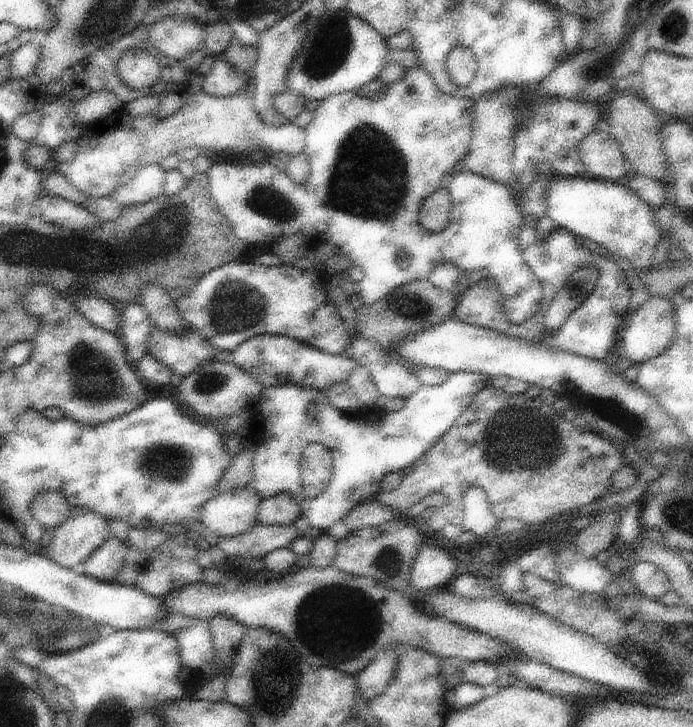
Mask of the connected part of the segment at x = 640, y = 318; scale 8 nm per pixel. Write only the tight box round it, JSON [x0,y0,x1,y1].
[618,296,676,365]

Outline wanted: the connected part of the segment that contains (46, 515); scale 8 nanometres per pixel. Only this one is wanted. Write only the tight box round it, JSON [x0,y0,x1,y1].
[31,491,72,528]

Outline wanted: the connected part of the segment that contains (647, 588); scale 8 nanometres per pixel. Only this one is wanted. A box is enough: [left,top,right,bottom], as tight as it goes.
[632,561,671,600]

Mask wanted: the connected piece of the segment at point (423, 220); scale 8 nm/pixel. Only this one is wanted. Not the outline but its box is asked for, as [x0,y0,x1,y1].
[419,188,451,233]

